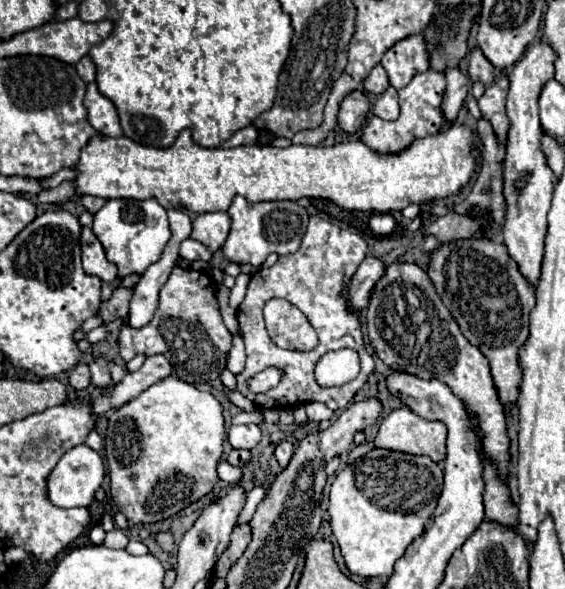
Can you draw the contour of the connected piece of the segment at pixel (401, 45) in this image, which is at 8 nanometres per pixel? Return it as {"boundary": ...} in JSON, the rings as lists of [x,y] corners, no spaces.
{"boundary":[[[411,34],[397,44],[393,44],[381,60],[383,68],[389,74],[389,82],[393,88],[403,88],[409,84],[409,80],[419,74],[429,70],[429,52],[425,46],[423,34]]]}

